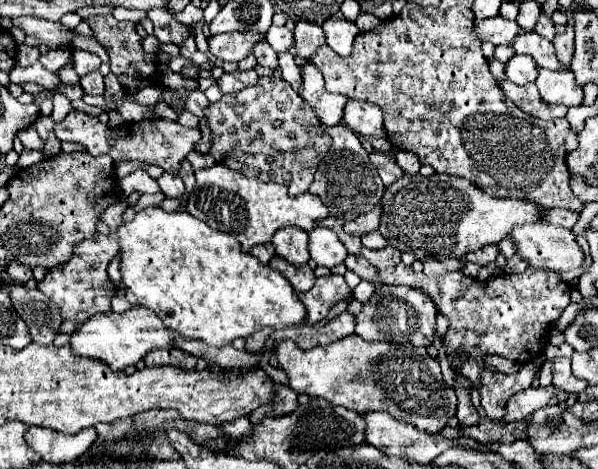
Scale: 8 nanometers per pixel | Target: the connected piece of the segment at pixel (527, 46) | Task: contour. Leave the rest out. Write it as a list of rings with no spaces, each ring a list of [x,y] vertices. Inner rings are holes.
[[[521,31],[519,37],[515,37],[515,41],[513,41],[513,49],[515,49],[515,53],[531,55],[535,59],[535,63],[541,67],[547,67],[553,71],[561,69],[561,63],[555,57],[553,43],[539,37],[535,31]]]

